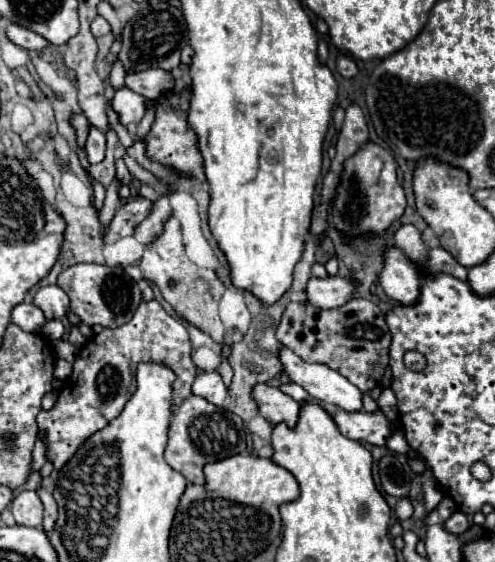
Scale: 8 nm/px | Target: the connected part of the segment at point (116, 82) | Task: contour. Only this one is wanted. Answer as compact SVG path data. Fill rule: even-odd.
M118 58L112 64L112 72L110 72L110 86L114 90L118 90L118 86L124 86L124 70L122 70L122 62L118 62Z

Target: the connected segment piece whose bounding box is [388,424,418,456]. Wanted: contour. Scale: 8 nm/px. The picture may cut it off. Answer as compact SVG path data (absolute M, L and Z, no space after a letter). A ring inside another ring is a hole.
M394 424L394 434L390 436L390 440L388 440L388 448L390 450L396 450L398 454L404 454L404 456L418 456L410 446L408 446L408 442L404 440L404 434L402 434L402 430L400 428L396 428L396 424Z

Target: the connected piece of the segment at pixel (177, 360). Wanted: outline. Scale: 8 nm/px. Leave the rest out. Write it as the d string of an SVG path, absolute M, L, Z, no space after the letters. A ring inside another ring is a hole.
M140 302L134 318L118 328L104 328L100 334L90 338L80 354L74 360L72 374L64 380L70 382L58 392L56 404L50 410L42 410L36 416L38 430L44 432L46 444L46 460L60 470L86 442L92 434L106 428L110 420L114 420L122 406L130 400L132 394L132 380L134 380L134 366L138 362L162 362L170 366L176 374L174 378L174 410L192 394L190 386L198 376L198 368L192 362L192 348L188 350L188 332L186 328L168 316L164 308L156 302Z

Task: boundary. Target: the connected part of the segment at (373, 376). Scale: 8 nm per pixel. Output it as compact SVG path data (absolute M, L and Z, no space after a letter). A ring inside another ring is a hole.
M352 298L338 310L322 310L308 302L290 302L280 318L276 338L302 360L320 362L340 372L362 392L370 392L378 386L388 366L390 330L384 312L364 298Z

